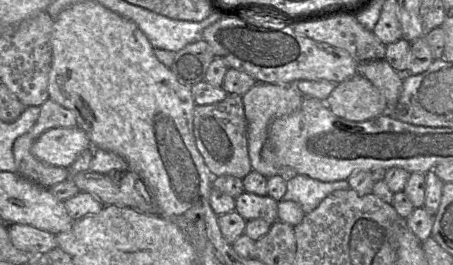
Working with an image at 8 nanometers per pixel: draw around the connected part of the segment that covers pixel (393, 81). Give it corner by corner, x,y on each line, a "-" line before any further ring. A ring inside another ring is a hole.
385,60
358,62
358,74
367,78
387,101
387,111
398,102
403,87
403,75

